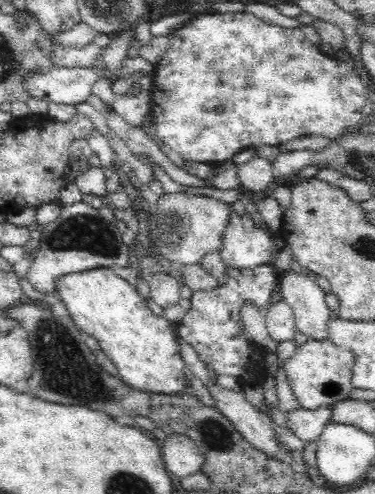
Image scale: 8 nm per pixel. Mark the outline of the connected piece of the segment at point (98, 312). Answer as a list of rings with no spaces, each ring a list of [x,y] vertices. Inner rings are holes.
[[[95,268],[71,275],[60,276],[54,282],[54,291],[60,296],[68,310],[70,322],[85,335],[97,340],[99,351],[112,361],[116,376],[129,387],[153,394],[176,395],[186,391],[187,379],[184,376],[185,364],[180,357],[178,344],[170,322],[165,317],[154,315],[140,293],[125,279],[114,274],[111,268]]]

